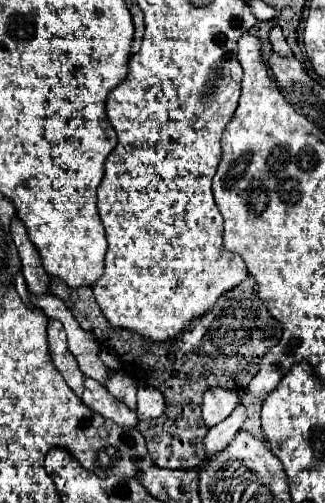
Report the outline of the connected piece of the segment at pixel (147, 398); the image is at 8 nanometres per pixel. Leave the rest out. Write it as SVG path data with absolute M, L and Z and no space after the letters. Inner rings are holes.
M141 385L137 391L137 406L138 418L152 420L152 418L158 418L164 412L164 397L156 388Z

